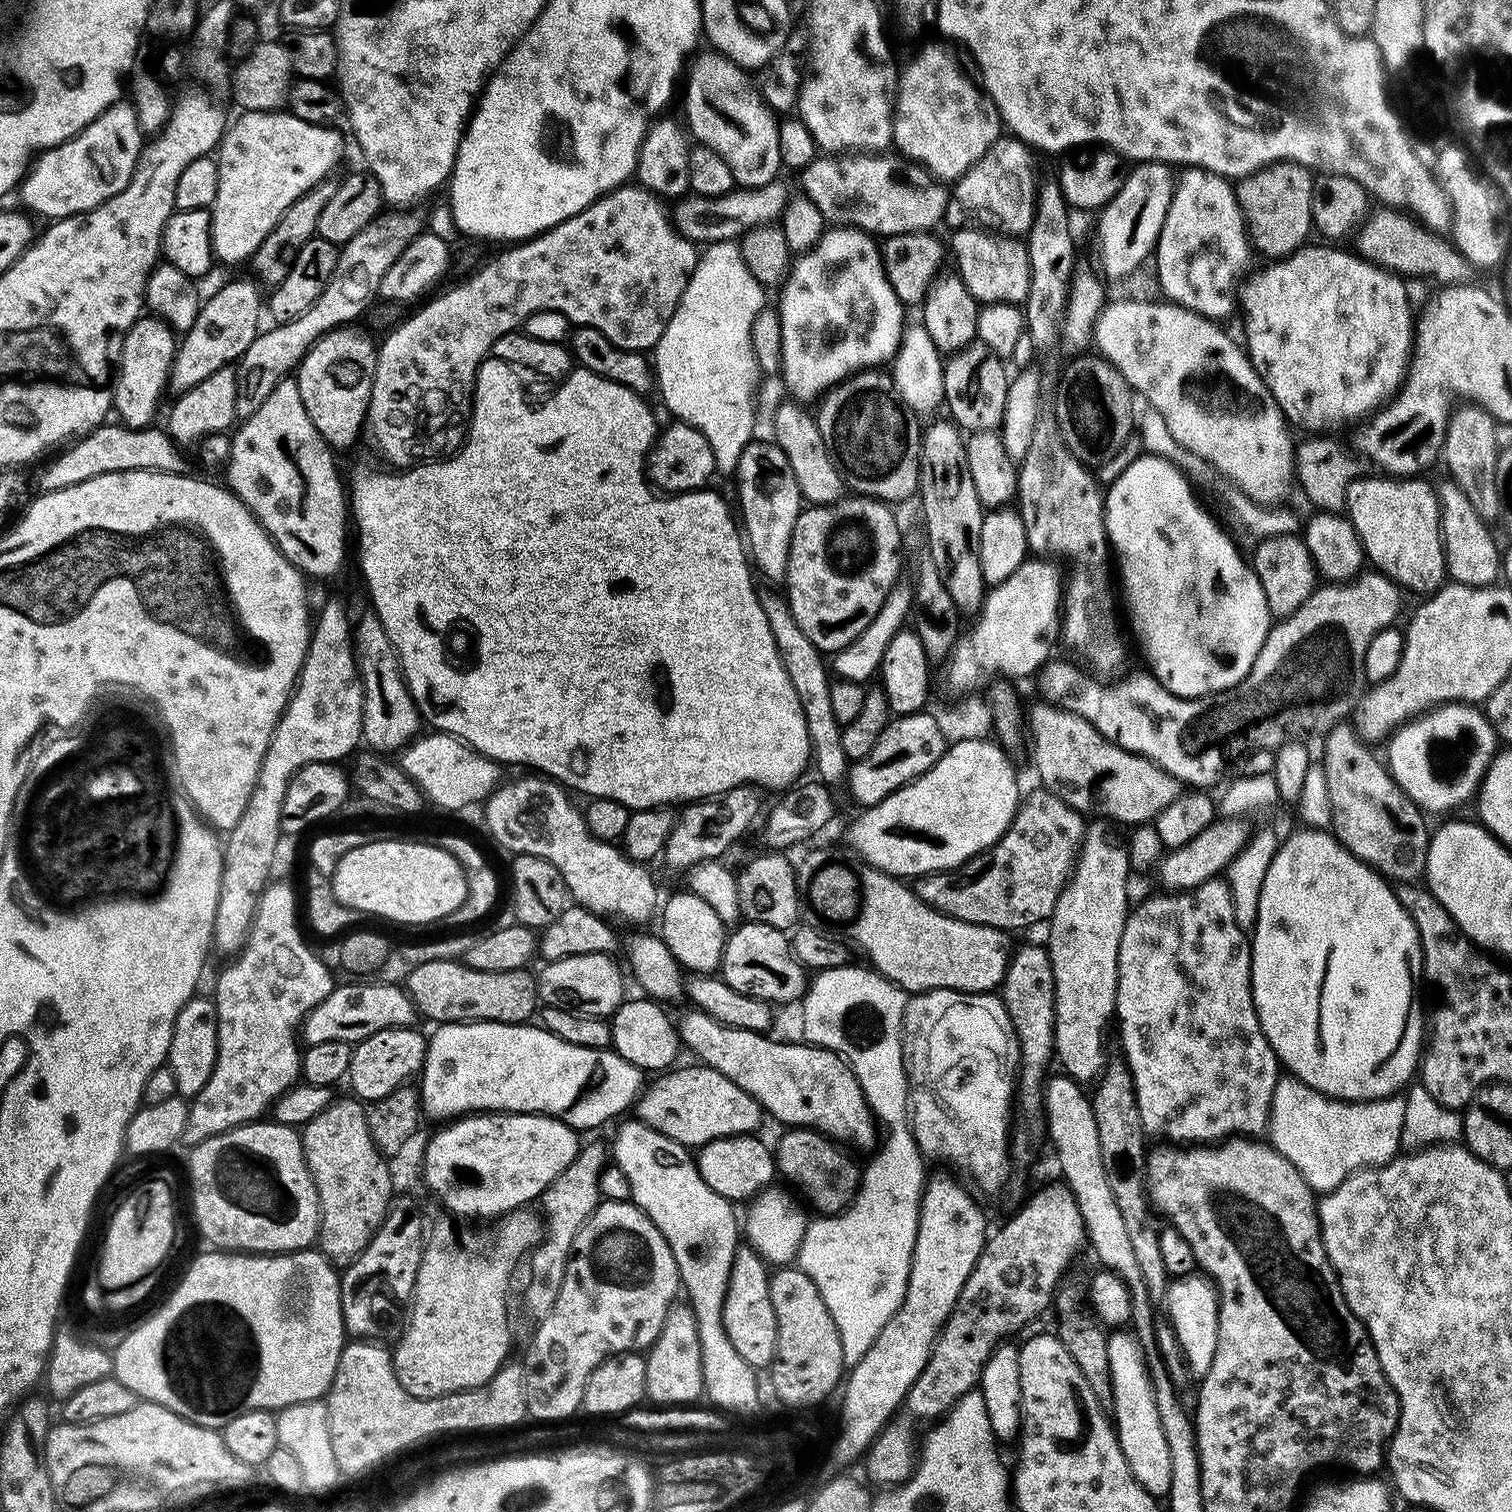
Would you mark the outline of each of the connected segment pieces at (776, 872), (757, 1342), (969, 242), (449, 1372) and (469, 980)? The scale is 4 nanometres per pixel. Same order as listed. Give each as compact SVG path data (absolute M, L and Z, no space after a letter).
M764 850L761 856L752 856L744 864L744 869L736 872L740 911L749 921L766 926L792 930L801 923L800 891L796 885L796 869L793 861L788 861L783 851Z
M751 1246L736 1249L734 1266L730 1270L730 1282L726 1290L726 1302L722 1306L722 1326L730 1338L730 1346L742 1354L742 1358L754 1370L767 1369L776 1359L778 1346L778 1318L774 1318L774 1302L770 1302L770 1268Z
M971 226L957 228L951 235L950 256L956 259L955 271L976 301L981 305L1023 305L1030 290L1030 258L1023 239Z
M516 1209L501 1217L493 1232L486 1233L480 1248L464 1246L453 1226L446 1220L429 1227L416 1275L408 1319L392 1350L395 1377L411 1397L431 1400L452 1392L483 1388L500 1372L509 1359L512 1330L506 1310L506 1298L516 1261L520 1261L543 1239L543 1221L525 1209Z
M460 960L422 962L406 977L406 991L417 1013L442 1024L522 1024L533 1019L538 1008L536 976L519 968L505 972L474 970Z

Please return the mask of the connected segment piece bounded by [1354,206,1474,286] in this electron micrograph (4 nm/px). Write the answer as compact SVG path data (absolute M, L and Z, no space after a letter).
M1380 206L1377 209L1365 219L1354 236L1355 251L1364 259L1401 278L1433 276L1440 286L1466 284L1473 279L1474 265L1447 239L1421 226L1409 213L1398 208Z

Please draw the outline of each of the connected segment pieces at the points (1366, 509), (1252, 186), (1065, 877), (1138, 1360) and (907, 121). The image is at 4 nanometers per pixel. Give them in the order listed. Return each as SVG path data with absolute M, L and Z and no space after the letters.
M1380 474L1357 478L1348 487L1346 515L1364 547L1367 563L1395 580L1401 589L1431 594L1445 583L1440 499L1424 478L1385 478Z
M1280 160L1251 172L1249 176L1239 177L1235 181L1236 202L1248 230L1249 241L1257 253L1264 258L1289 256L1309 243L1308 232L1312 226L1312 186L1313 169L1295 164L1289 160Z
M1037 787L1037 792L1032 792L1021 799L1014 818L1010 822L1010 826L1002 834L1002 838L997 844L987 848L985 852L979 852L977 856L972 856L964 864L960 864L957 868L951 868L945 872L930 872L926 876L919 877L915 881L914 891L916 897L922 902L926 902L932 908L937 908L942 914L958 918L962 922L970 922L978 926L990 926L991 928L1000 928L1003 932L1016 934L1019 928L1028 928L1031 924L1043 925L1045 921L1051 917L1054 906L1058 906L1058 898L1062 894L1062 890L1067 888L1069 880L1072 879L1072 869L1076 867L1076 857L1080 855L1080 848L1084 845L1084 833L1086 831L1085 817L1081 813L1076 812L1066 802L1062 802L1062 798L1058 798L1054 793L1048 791L1047 788Z
M1128 1330L1113 1331L1107 1339L1113 1388L1110 1412L1114 1417L1116 1437L1120 1440L1122 1454L1130 1466L1130 1474L1134 1474L1142 1490L1157 1498L1167 1497L1170 1490L1170 1446L1166 1446L1166 1434L1162 1434L1162 1422L1158 1418L1158 1406L1144 1349Z
M922 49L899 75L892 144L899 155L919 164L935 179L959 180L1001 135L1002 121L995 101L972 81L950 49Z

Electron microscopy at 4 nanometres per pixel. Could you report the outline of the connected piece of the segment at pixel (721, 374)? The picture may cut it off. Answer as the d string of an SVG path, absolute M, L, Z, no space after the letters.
M723 240L717 244L707 245L699 253L696 268L692 272L690 282L686 286L686 290L682 294L682 298L666 326L662 338L656 343L654 349L654 380L658 385L658 392L660 388L660 396L664 399L665 406L676 415L673 417L679 423L694 426L694 430L698 430L705 436L706 442L710 442L710 450L714 450L716 471L720 474L723 474L723 472L728 472L728 474L735 473L738 466L738 458L742 458L742 450L746 450L746 446L752 443L754 439L752 427L756 424L756 379L761 379L762 373L756 366L754 350L751 348L751 326L754 325L755 316L766 307L764 295L766 295L766 289L763 284L759 284L754 278L754 274L750 274L750 270L740 253L739 243Z

